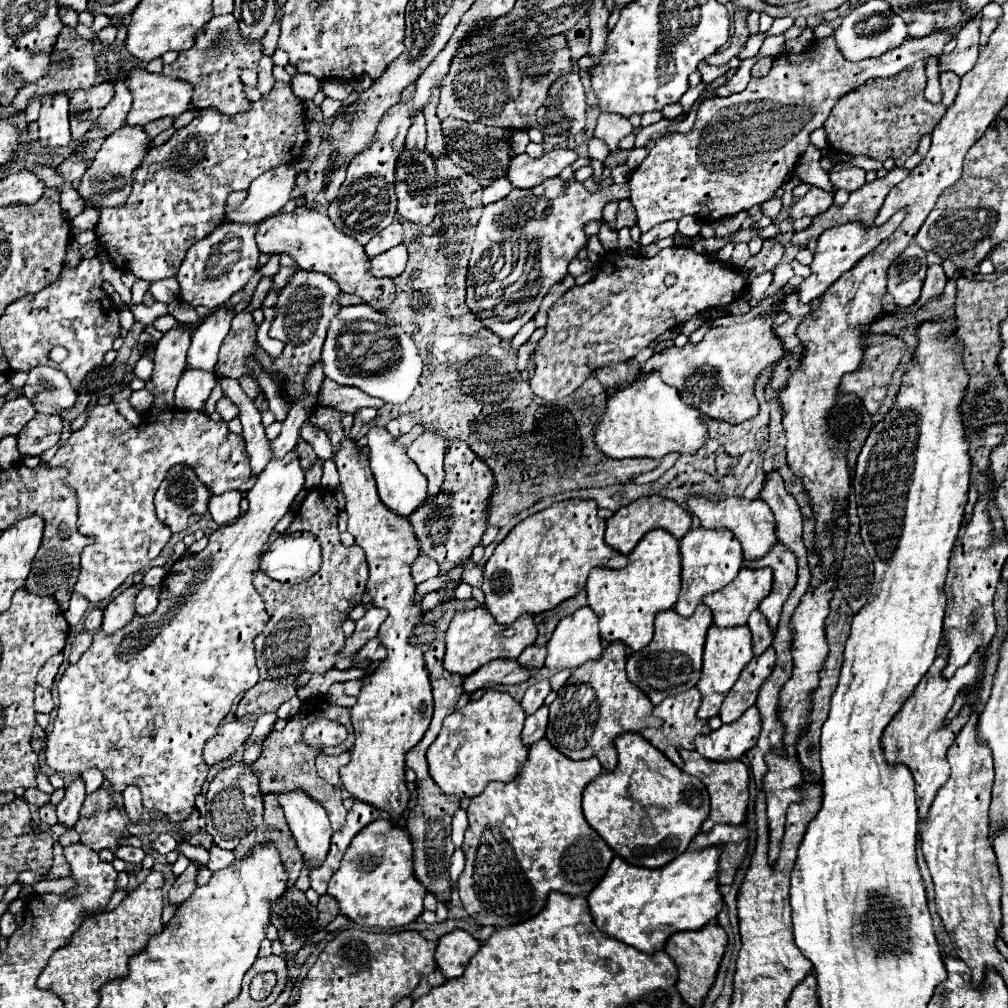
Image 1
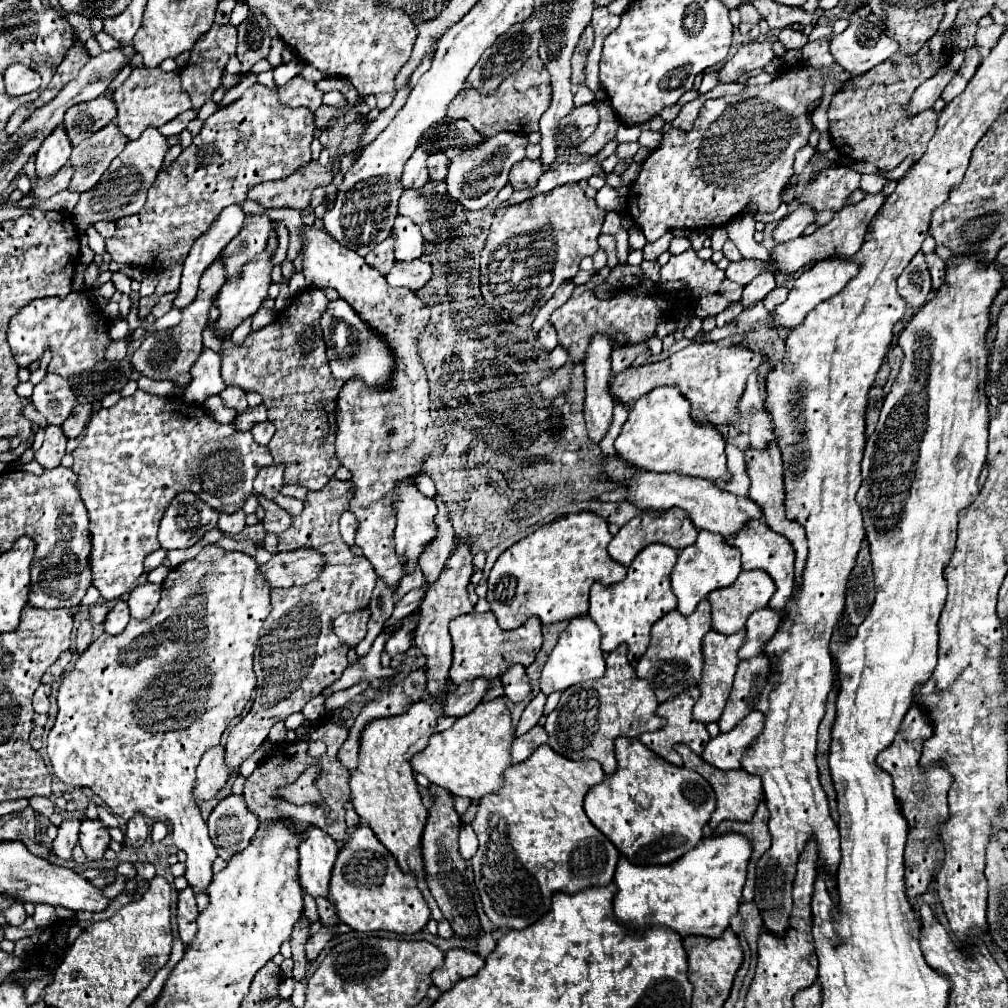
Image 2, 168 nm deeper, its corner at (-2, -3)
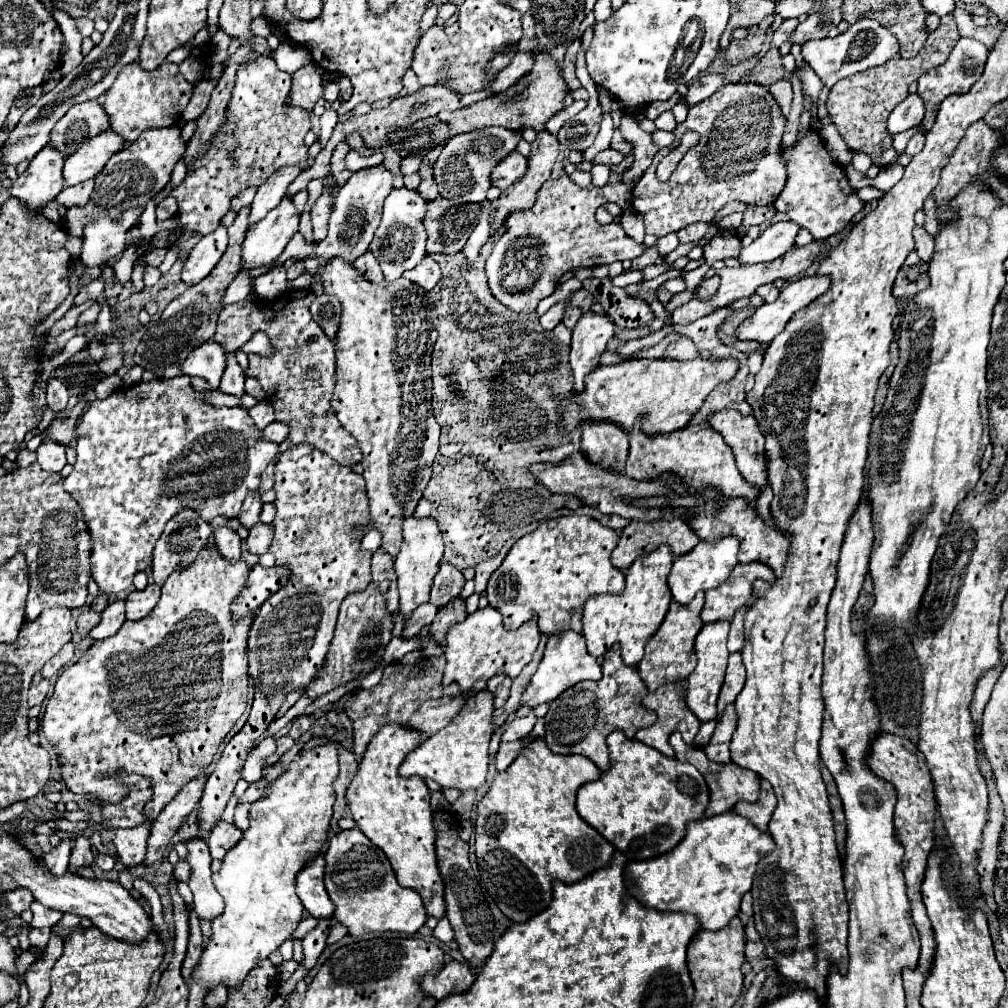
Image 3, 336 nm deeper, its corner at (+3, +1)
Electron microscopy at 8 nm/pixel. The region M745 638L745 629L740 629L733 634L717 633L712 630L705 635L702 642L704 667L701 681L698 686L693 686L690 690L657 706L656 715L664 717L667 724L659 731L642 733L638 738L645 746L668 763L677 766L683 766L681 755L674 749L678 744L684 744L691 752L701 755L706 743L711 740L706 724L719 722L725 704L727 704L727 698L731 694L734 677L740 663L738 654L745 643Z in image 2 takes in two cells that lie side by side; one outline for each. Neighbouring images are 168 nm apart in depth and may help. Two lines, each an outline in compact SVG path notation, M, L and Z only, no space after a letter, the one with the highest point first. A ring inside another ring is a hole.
M740 629L740 631L736 631L733 634L717 633L717 631L712 630L703 638L702 651L704 667L701 681L698 683L700 699L695 703L692 711L692 715L697 721L703 724L719 722L725 704L727 704L727 698L731 694L734 677L740 663L739 650L743 646L743 643L745 643L745 638L745 629Z
M693 686L690 690L684 691L676 695L676 697L659 704L655 713L660 717L664 717L664 719L667 720L667 724L665 724L665 727L662 729L659 729L659 731L642 733L641 736L638 737L639 740L641 740L645 746L649 747L651 751L656 753L656 755L659 755L659 757L665 759L665 761L668 761L668 763L672 765L683 766L681 755L674 749L678 744L684 744L691 752L701 755L705 750L706 743L709 743L711 740L711 737L707 732L706 724L697 721L692 715L693 707L699 699L700 689L698 686Z

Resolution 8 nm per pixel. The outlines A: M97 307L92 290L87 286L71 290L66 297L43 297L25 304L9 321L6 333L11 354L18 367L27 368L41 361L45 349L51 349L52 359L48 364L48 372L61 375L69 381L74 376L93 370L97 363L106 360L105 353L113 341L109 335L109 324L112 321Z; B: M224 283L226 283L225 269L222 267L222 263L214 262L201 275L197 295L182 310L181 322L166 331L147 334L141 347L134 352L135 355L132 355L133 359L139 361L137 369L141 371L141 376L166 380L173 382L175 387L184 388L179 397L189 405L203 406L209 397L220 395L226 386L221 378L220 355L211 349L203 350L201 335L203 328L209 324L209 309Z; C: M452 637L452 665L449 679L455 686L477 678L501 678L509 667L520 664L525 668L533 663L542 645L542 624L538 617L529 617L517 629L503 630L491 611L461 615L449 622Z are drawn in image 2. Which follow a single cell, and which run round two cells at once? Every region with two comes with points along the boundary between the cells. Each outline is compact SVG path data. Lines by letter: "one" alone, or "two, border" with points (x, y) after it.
A: one
B: two, border (204, 350), (192, 363), (189, 369), (189, 379), (184, 388)
C: one

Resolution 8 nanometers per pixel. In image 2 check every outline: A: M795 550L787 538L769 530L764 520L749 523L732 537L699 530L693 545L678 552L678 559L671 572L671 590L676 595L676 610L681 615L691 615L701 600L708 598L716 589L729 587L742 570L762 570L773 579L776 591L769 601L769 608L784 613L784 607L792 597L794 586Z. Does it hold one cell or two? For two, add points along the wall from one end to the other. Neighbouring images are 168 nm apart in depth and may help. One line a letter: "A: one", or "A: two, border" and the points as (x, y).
A: two, border (726, 538), (740, 553), (739, 560), (742, 569)

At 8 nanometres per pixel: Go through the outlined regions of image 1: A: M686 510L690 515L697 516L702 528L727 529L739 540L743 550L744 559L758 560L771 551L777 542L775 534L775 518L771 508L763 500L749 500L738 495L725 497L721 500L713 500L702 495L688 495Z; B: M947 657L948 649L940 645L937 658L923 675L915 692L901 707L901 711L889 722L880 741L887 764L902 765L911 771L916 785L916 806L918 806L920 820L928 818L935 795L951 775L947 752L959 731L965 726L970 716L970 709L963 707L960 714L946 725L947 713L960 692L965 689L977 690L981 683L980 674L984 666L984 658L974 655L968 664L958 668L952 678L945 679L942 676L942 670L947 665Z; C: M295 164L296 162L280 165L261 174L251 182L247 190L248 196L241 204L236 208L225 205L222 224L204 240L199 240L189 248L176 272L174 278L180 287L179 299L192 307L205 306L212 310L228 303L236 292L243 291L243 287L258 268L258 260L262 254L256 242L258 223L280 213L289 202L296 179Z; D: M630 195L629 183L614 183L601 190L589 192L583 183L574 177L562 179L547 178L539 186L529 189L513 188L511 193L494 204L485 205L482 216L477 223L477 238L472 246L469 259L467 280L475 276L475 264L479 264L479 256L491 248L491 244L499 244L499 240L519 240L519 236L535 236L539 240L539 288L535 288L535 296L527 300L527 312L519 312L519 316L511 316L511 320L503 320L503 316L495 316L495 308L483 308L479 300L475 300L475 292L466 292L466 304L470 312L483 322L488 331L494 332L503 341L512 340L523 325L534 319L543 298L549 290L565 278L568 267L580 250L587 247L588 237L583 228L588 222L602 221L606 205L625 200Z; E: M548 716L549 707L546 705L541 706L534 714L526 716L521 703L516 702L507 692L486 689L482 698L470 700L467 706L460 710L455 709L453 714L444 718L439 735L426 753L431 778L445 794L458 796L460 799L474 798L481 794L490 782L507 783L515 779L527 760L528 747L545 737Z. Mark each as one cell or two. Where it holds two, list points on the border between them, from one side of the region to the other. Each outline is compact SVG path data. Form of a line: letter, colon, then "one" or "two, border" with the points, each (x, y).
A: one
B: one
C: two, border (222, 223), (228, 221), (257, 224)
D: one
E: two, border (526, 716), (520, 732), (520, 740), (527, 747)

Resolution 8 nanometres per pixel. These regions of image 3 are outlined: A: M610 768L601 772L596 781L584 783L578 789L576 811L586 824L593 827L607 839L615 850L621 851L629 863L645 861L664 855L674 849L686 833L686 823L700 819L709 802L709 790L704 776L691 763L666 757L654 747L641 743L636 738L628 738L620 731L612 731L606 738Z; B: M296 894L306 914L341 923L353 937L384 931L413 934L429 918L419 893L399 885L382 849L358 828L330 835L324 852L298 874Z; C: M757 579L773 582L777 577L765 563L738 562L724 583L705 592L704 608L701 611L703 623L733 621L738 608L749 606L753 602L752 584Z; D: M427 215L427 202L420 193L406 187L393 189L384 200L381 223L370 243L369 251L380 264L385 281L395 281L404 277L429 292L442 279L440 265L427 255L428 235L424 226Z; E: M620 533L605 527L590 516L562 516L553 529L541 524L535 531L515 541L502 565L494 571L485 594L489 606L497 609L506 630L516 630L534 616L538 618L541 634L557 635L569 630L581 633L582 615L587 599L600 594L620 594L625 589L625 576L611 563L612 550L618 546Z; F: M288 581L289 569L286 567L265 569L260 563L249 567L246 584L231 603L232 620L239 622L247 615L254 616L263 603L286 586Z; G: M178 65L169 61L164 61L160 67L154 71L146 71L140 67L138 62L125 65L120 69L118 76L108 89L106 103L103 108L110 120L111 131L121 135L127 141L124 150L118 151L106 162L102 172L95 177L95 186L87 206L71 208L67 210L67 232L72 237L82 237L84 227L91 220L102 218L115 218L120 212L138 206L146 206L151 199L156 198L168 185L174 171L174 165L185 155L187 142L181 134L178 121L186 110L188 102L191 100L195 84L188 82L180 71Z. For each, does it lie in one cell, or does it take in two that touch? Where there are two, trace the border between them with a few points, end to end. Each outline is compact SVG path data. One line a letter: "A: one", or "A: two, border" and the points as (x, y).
A: one
B: two, border (322, 853), (324, 860), (324, 888), (335, 907), (333, 919)
C: one
D: two, border (426, 255), (412, 268), (408, 269), (403, 276)
E: one
F: one
G: two, border (176, 124), (164, 126), (161, 129), (145, 130), (133, 142), (127, 144)

